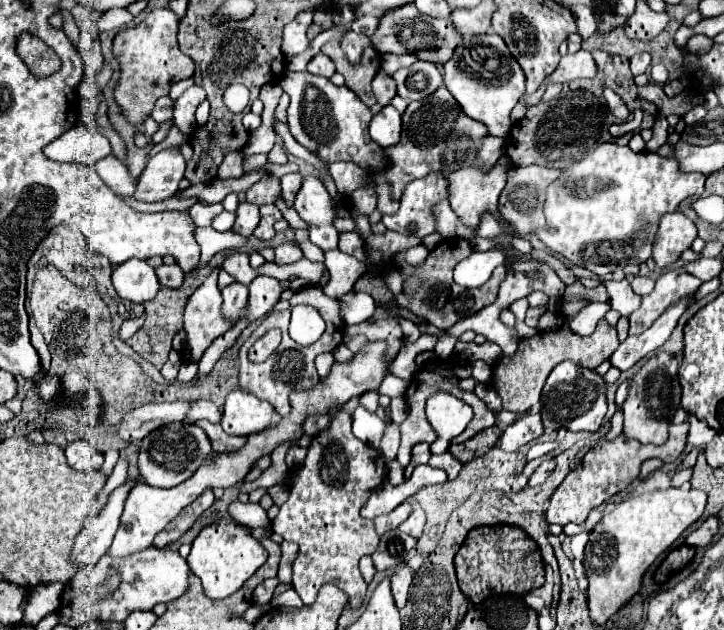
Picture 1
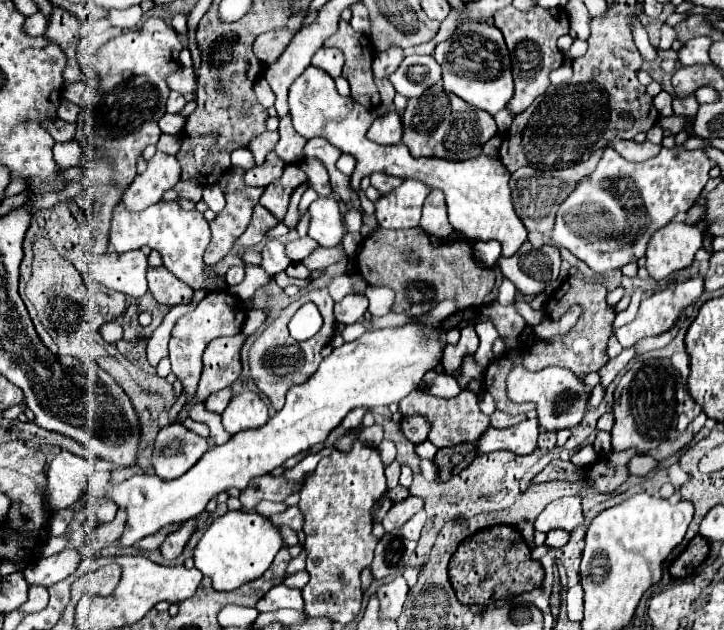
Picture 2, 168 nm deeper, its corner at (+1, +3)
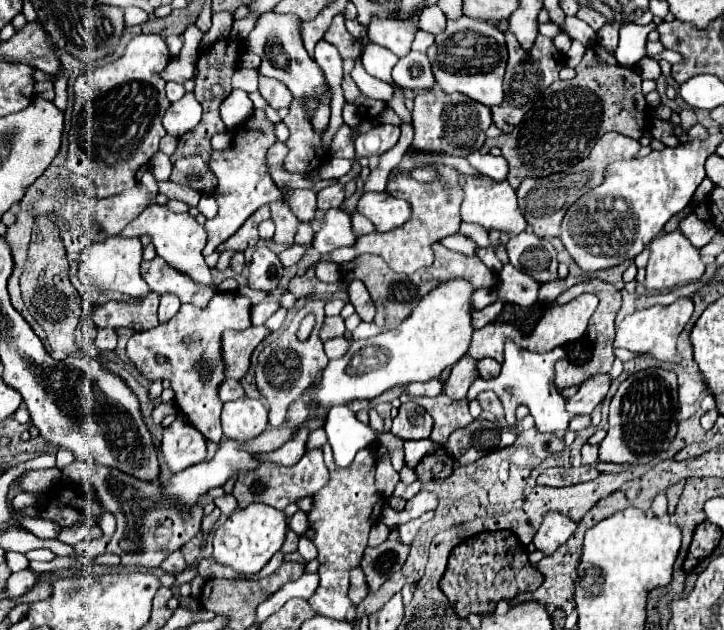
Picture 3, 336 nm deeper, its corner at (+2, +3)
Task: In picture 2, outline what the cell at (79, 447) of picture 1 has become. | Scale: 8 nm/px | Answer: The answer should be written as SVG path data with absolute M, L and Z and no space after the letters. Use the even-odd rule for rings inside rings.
M61 451L47 467L47 501L51 511L65 509L79 501L87 489L87 479L93 473L93 461L87 457Z

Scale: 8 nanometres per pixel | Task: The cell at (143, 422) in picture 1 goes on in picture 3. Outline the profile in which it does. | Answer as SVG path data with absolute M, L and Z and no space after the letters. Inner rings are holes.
M248 327L244 331L226 331L222 337L222 359L226 363L226 379L242 379L250 367L252 351L272 331L268 327Z

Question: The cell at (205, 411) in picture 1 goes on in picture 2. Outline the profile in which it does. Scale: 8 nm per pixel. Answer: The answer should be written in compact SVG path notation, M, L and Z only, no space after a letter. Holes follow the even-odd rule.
M221 389L219 393L209 395L209 399L205 401L205 407L207 407L209 411L223 413L225 407L227 407L227 403L229 403L229 399L231 399L231 391L229 391L229 389Z

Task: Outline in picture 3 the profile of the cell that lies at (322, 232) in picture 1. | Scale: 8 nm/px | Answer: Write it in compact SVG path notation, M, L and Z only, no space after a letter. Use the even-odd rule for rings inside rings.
M330 209L324 215L326 223L324 227L314 235L314 249L318 249L322 255L328 255L332 249L338 247L352 247L356 243L356 233L352 229L350 215L340 209Z

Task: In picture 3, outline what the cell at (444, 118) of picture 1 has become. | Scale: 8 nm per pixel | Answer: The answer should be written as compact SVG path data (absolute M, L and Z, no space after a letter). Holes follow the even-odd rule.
M434 85L428 93L414 97L414 147L430 153L446 153L446 155L468 155L478 151L486 141L486 129L492 125L490 109L482 103L474 103L474 99L466 99L466 95L446 95L438 85Z

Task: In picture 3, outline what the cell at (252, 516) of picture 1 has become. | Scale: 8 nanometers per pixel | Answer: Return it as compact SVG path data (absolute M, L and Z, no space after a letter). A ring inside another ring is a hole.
M224 495L224 497L214 499L214 505L216 505L224 515L230 515L230 513L238 507L238 503L236 503L236 499L234 499L232 495Z

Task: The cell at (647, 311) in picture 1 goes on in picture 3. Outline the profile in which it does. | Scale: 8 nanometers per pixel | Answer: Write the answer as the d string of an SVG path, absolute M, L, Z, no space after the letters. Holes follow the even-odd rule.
M678 299L672 305L654 305L650 309L636 311L630 317L626 317L622 321L622 325L618 327L614 347L624 347L638 355L650 355L650 357L654 357L658 361L666 361L666 363L680 363L682 357L676 349L676 339L678 339L680 331L686 327L686 323L690 321L692 311L694 311L694 305L690 299Z

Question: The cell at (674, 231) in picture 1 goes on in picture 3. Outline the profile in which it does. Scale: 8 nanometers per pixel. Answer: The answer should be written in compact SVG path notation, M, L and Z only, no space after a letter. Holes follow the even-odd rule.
M672 231L672 233L664 233L662 237L656 237L650 243L650 259L646 265L646 281L644 287L648 291L666 291L678 285L688 285L698 281L704 275L704 261L698 253L698 249L680 233L680 231Z

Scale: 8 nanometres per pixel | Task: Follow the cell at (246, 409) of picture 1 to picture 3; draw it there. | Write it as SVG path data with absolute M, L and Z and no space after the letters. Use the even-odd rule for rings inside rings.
M236 399L222 409L222 429L228 439L248 441L268 427L268 411L258 399Z

